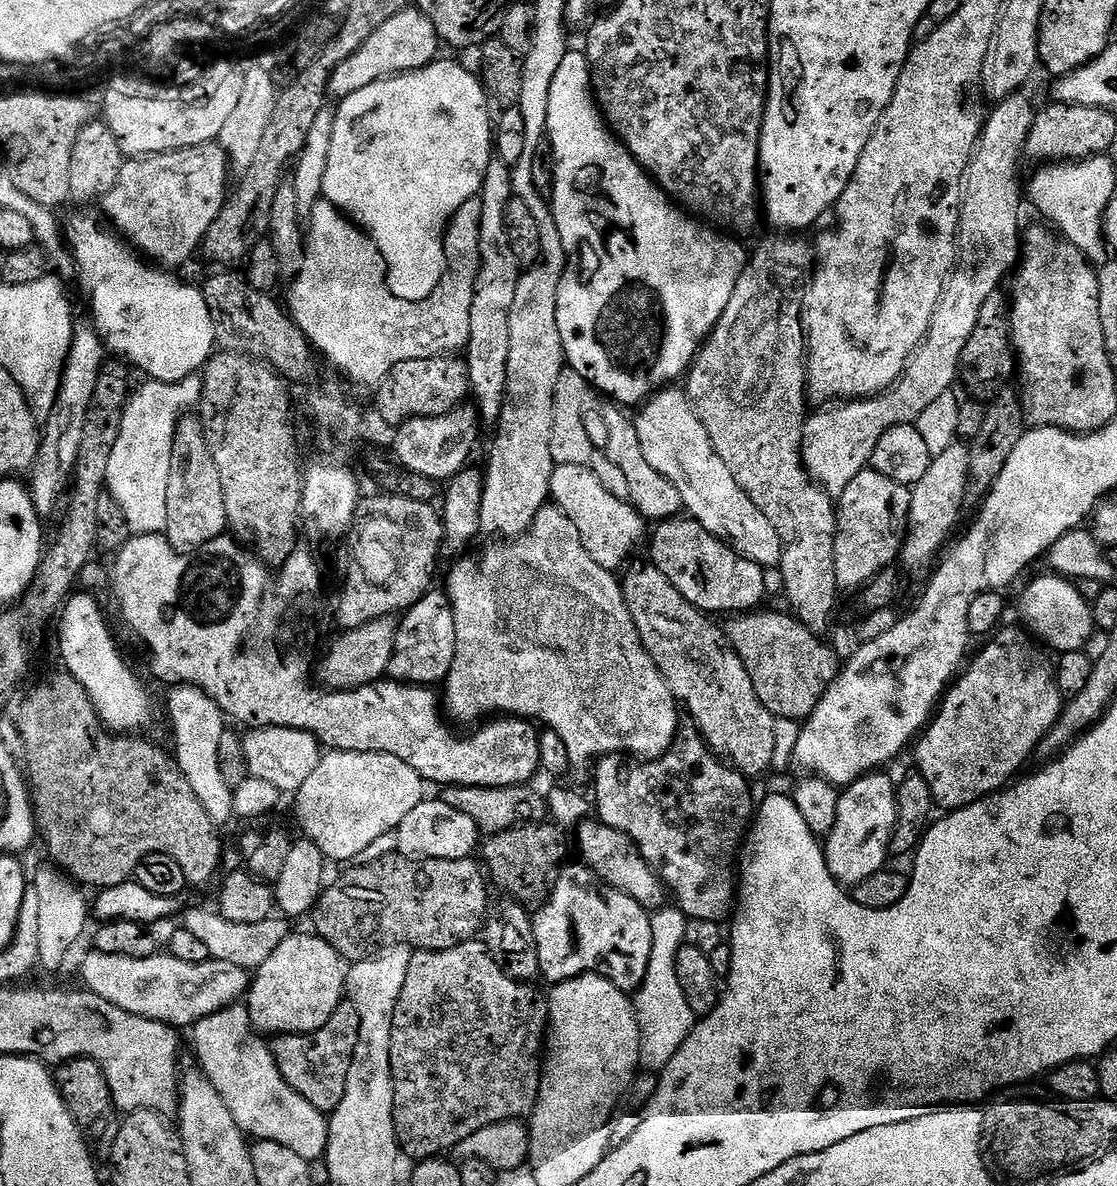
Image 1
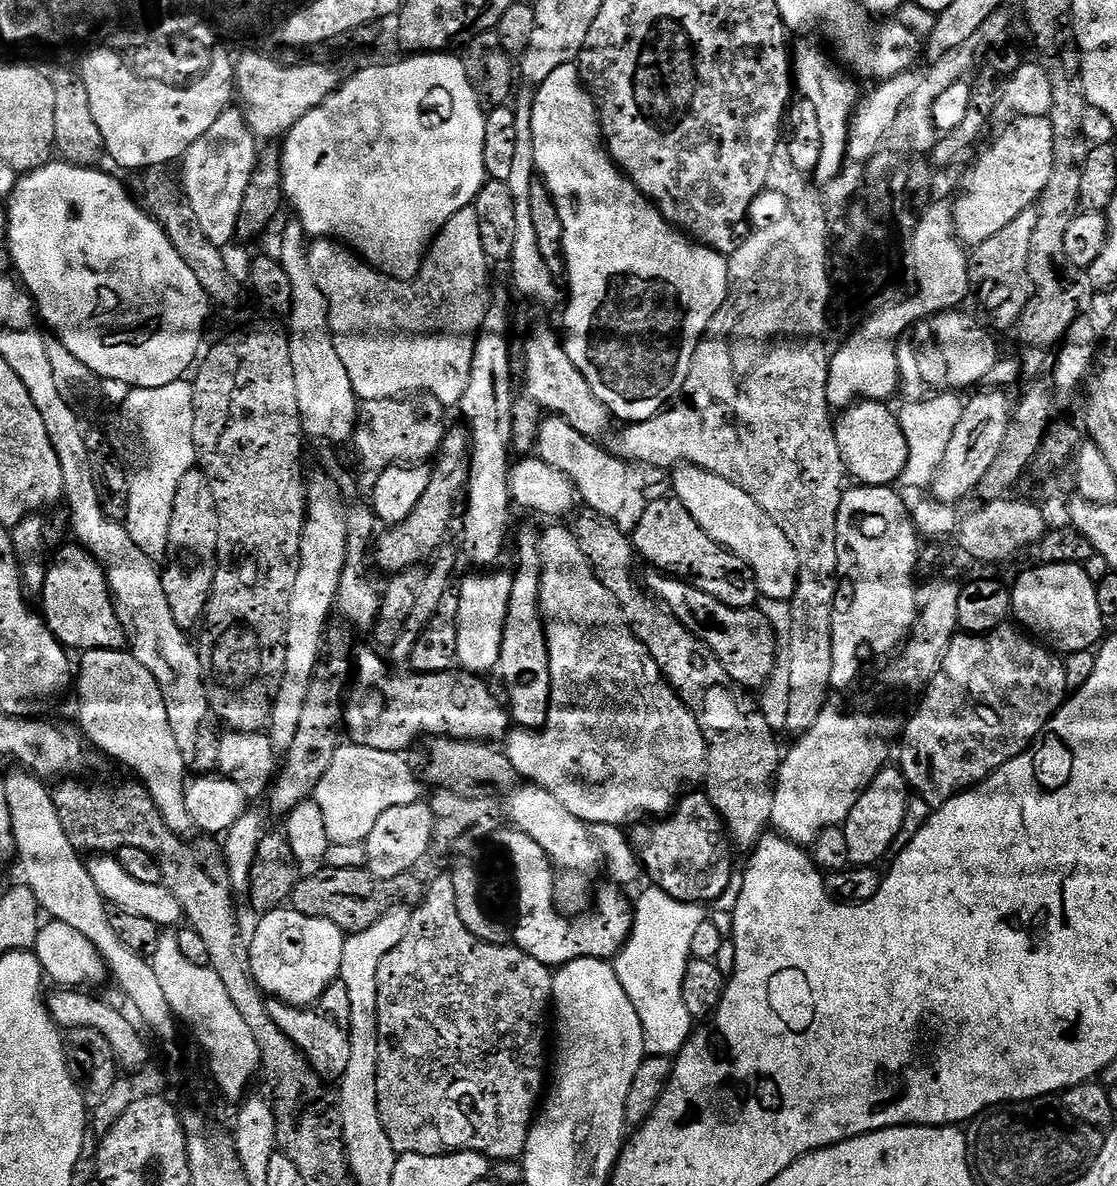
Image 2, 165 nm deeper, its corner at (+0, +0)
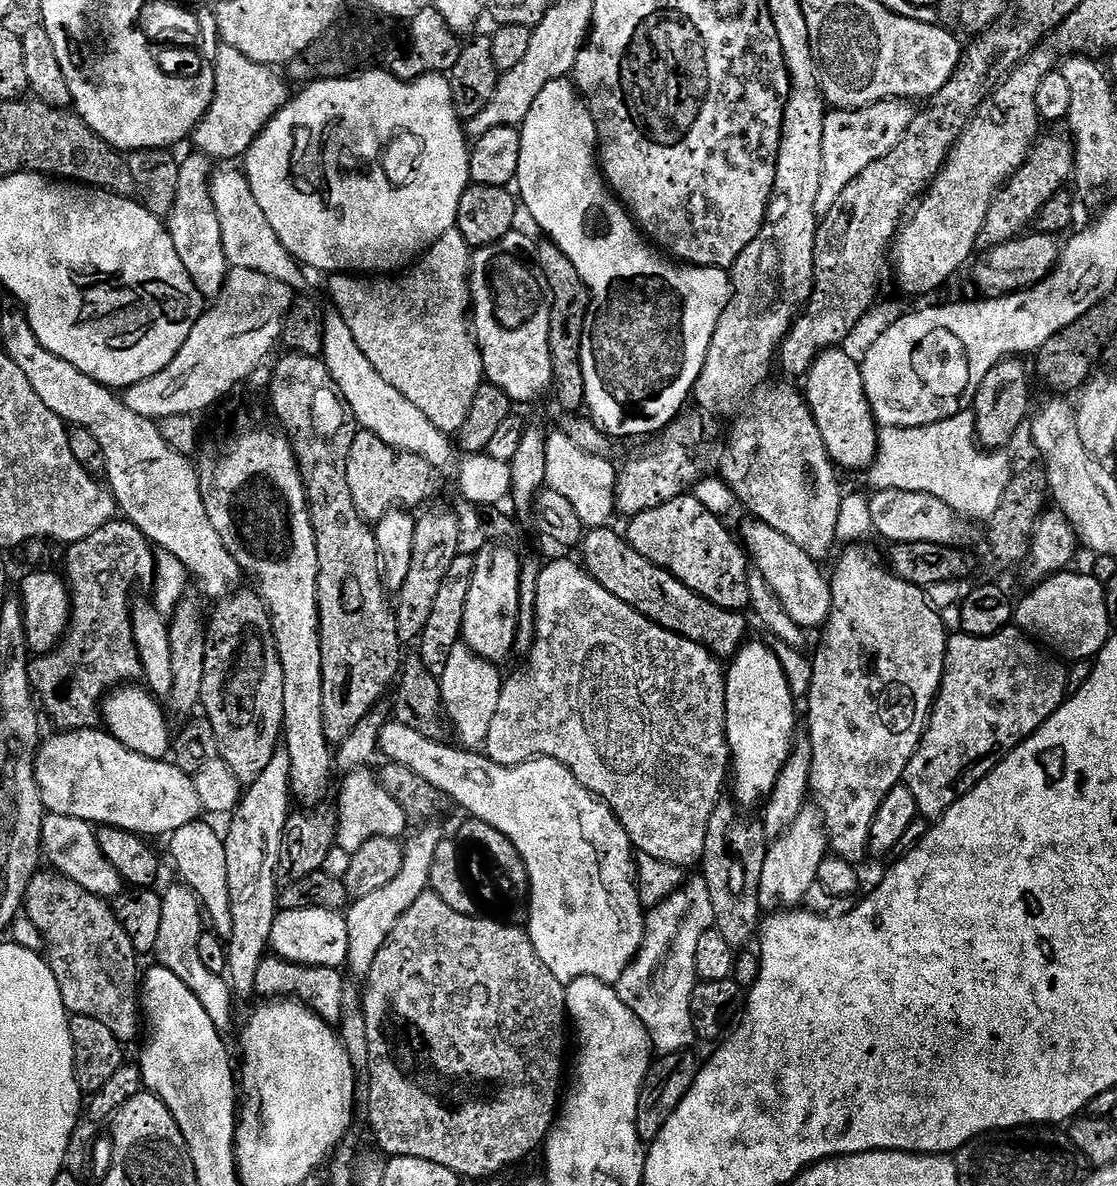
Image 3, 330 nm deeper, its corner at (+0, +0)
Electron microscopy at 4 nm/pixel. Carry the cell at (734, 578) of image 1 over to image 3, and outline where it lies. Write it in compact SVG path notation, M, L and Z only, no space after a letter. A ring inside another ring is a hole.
M685 494L666 502L657 508L651 508L640 512L637 516L627 521L628 532L626 539L629 544L642 554L642 558L664 568L674 578L681 580L690 590L694 590L702 598L714 602L723 608L733 610L744 610L750 605L750 586L748 578L750 575L750 560L742 547L741 541L735 535L728 533L725 521L706 510L698 500L691 494Z

